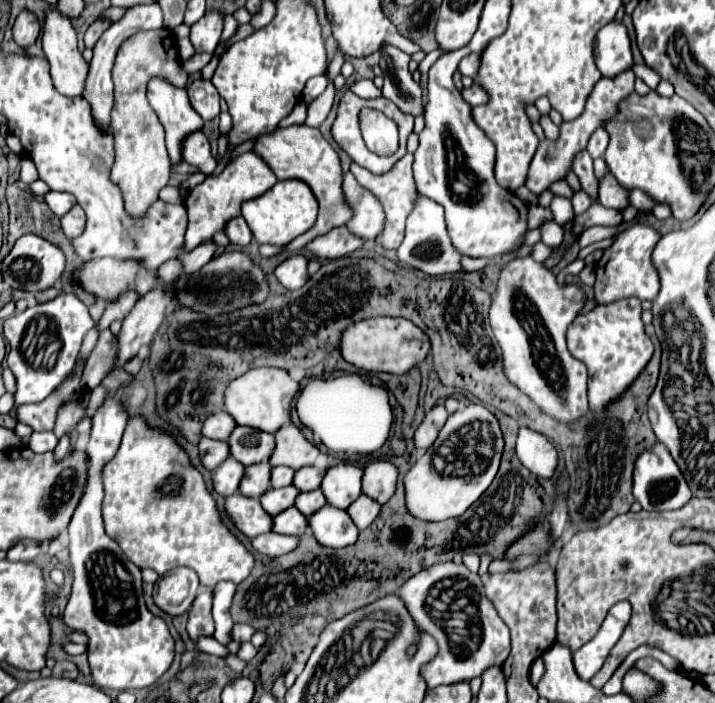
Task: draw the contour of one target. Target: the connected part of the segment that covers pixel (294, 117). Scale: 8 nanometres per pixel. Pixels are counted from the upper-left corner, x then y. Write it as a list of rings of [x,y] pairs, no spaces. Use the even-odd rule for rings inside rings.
[[[299,101],[295,107],[293,107],[293,113],[289,113],[289,117],[285,117],[285,121],[281,121],[279,127],[289,127],[289,125],[297,125],[297,123],[303,123],[303,111],[307,107],[303,105],[303,101]]]

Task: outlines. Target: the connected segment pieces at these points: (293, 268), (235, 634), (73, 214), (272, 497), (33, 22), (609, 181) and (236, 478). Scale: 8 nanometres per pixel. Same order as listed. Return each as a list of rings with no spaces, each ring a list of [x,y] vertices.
[[[293,255],[293,257],[285,259],[275,269],[275,275],[285,289],[301,289],[301,285],[305,285],[309,279],[307,257],[305,255]]]
[[[237,623],[237,625],[233,625],[233,629],[231,629],[231,637],[233,637],[233,641],[249,641],[251,639],[251,635],[255,633],[255,629],[251,627],[251,625],[245,625],[245,623]]]
[[[73,205],[73,209],[65,213],[65,217],[61,217],[61,229],[71,239],[71,237],[81,235],[83,227],[85,227],[85,213],[79,205]]]
[[[295,485],[281,487],[281,489],[269,489],[269,493],[265,493],[259,501],[269,515],[277,515],[277,513],[293,507],[293,501],[297,499],[297,493],[299,493],[299,489]]]
[[[29,11],[19,13],[19,17],[17,17],[15,25],[13,25],[13,39],[15,39],[15,43],[19,47],[23,47],[23,49],[31,47],[37,41],[39,33],[41,33],[41,25],[39,25],[37,17],[33,13],[29,13]]]
[[[607,175],[601,185],[599,185],[599,203],[603,207],[611,207],[611,209],[623,209],[629,205],[627,201],[627,189],[623,189],[613,175]]]
[[[229,457],[215,473],[213,473],[213,487],[217,493],[221,495],[233,495],[239,491],[241,485],[241,477],[245,475],[245,465],[241,465],[239,461],[233,461],[233,457]]]

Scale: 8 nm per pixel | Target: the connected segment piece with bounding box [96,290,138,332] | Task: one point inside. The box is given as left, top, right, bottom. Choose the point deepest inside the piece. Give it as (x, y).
(116, 310)

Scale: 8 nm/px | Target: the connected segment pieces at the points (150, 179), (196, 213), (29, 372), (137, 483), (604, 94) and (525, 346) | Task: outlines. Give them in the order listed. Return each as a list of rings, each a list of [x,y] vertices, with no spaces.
[[[169,29],[139,31],[125,39],[113,67],[115,105],[111,111],[111,131],[115,137],[115,165],[111,169],[111,181],[121,189],[125,211],[133,219],[141,219],[149,205],[159,199],[159,191],[169,183],[171,173],[163,125],[155,117],[155,111],[149,107],[145,97],[147,81],[151,77],[165,77],[177,87],[185,87],[187,83],[187,73],[181,67],[175,35]]]
[[[247,151],[239,155],[233,163],[229,163],[219,175],[209,175],[203,183],[193,187],[185,199],[185,207],[189,213],[189,223],[185,231],[185,251],[195,249],[195,245],[201,245],[201,241],[213,241],[215,233],[225,231],[225,225],[233,217],[241,215],[243,201],[263,195],[275,183],[277,183],[277,177],[267,167],[267,163],[261,161],[261,157],[255,155],[253,151]]]
[[[61,293],[47,303],[27,307],[23,313],[5,319],[3,335],[9,341],[7,365],[15,375],[15,405],[9,415],[16,421],[16,409],[23,403],[39,403],[57,389],[71,373],[85,333],[95,325],[87,305],[73,293]]]
[[[131,415],[119,451],[101,471],[105,499],[103,499],[103,521],[105,531],[113,537],[123,553],[141,569],[155,569],[159,575],[175,569],[189,567],[199,575],[201,585],[215,587],[221,581],[241,583],[253,571],[253,553],[227,529],[217,509],[213,495],[205,485],[205,477],[193,467],[189,453],[179,445],[177,437],[161,427],[147,423],[143,415]]]
[[[625,71],[613,79],[601,79],[593,93],[589,95],[587,99],[587,105],[585,105],[585,111],[573,119],[573,121],[567,121],[563,123],[559,129],[561,129],[561,135],[557,141],[549,141],[545,139],[543,143],[539,143],[536,150],[535,157],[529,165],[529,173],[527,173],[527,181],[525,181],[525,187],[533,193],[541,193],[545,191],[553,181],[557,179],[563,179],[565,173],[571,169],[571,161],[573,161],[573,155],[583,151],[587,147],[587,141],[589,137],[593,135],[593,131],[597,131],[599,127],[603,127],[607,121],[611,121],[615,115],[617,115],[617,109],[619,109],[619,103],[625,101],[631,93],[635,93],[635,75],[633,71]]]
[[[515,257],[503,265],[495,293],[491,295],[489,321],[493,335],[503,353],[503,371],[507,379],[521,389],[545,415],[561,423],[573,423],[585,417],[587,413],[587,367],[583,361],[575,359],[565,341],[567,327],[579,315],[579,309],[585,303],[585,293],[577,285],[559,287],[555,275],[543,265],[535,263],[533,257]]]

